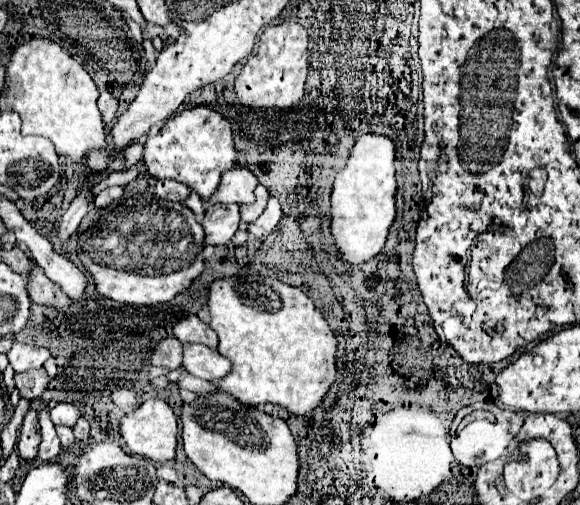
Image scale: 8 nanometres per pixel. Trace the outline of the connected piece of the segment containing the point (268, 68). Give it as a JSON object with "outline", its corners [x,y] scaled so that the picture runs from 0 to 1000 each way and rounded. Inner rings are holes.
{"outline":[[[479,48],[466,51],[452,63],[448,71],[448,91],[438,111],[428,115],[421,127],[414,150],[407,154],[407,186],[417,206],[424,210],[441,210],[441,214],[500,214],[514,206],[524,194],[524,174],[528,174],[528,147],[531,147],[531,63],[517,48]]]}

